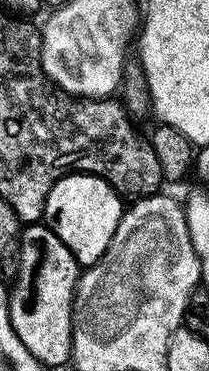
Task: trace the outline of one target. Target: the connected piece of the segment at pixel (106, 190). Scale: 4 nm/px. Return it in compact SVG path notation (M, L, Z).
M75 173L64 177L51 191L43 214L48 228L75 255L78 265L98 265L119 231L119 223L125 218L126 202L102 177L91 177L88 173Z

